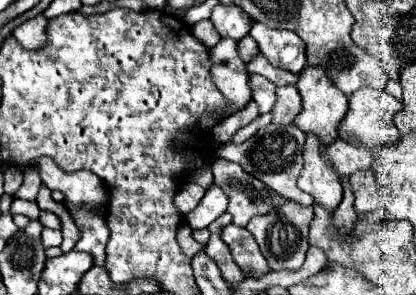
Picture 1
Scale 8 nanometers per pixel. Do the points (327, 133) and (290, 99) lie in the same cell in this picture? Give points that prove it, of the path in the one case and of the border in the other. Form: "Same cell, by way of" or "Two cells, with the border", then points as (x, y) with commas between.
Two cells, with the border (294, 123), (294, 121), (297, 119), (297, 116), (300, 115), (302, 110), (302, 98), (300, 90), (297, 88), (297, 85)

